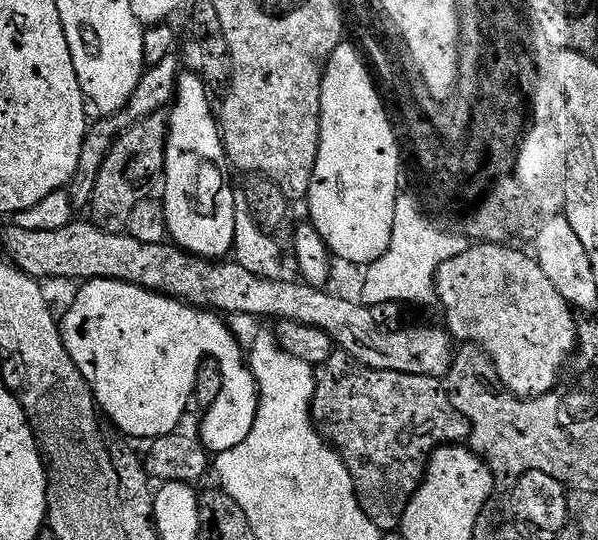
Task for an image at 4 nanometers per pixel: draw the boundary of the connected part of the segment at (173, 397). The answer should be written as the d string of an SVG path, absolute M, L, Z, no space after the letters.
M91 279L80 284L81 292L73 299L65 319L60 320L61 336L71 361L83 373L83 377L93 389L93 402L97 404L100 414L105 415L118 427L122 436L130 440L145 439L152 441L161 435L172 435L178 430L185 410L191 407L193 390L201 364L213 359L223 373L223 393L219 401L204 412L205 420L201 423L199 438L205 450L214 456L224 451L235 449L247 441L251 425L255 425L257 416L257 382L249 368L246 352L237 344L235 336L229 332L216 311L202 309L169 295L158 295L130 283L120 283L114 279Z

